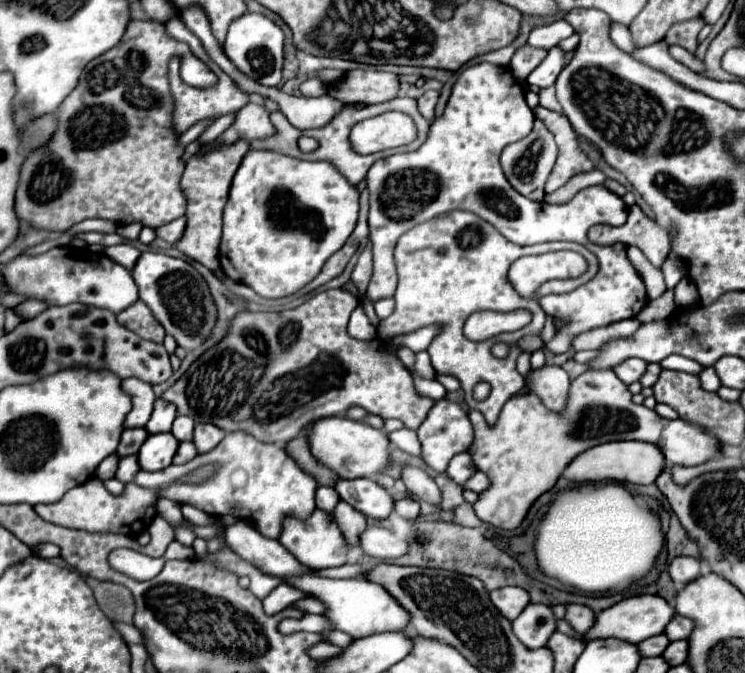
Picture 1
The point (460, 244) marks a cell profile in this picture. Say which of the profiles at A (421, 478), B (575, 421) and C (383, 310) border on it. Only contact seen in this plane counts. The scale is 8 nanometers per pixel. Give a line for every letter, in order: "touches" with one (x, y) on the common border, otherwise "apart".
A: apart
B: touches (500, 410)
C: touches (392, 310)

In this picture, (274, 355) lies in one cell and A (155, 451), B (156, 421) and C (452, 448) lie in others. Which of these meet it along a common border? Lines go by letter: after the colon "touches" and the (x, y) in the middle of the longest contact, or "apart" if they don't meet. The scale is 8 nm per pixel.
A: apart
B: touches (171, 403)
C: touches (426, 416)

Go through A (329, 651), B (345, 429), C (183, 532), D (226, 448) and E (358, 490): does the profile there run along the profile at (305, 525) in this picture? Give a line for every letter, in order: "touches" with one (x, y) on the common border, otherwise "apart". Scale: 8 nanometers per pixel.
A: apart
B: apart
C: apart
D: touches (294, 517)
E: apart

